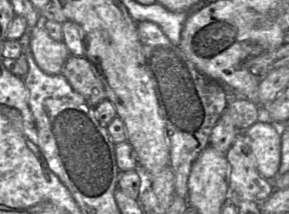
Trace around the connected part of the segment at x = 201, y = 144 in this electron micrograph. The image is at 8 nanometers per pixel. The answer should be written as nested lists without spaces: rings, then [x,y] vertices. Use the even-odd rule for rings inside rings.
[[[141,21],[136,23],[136,27],[165,123],[170,166],[175,177],[175,195],[187,198],[188,179],[193,163],[209,145],[212,129],[230,99],[225,87],[201,73],[157,24]]]

